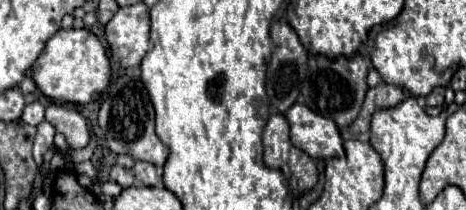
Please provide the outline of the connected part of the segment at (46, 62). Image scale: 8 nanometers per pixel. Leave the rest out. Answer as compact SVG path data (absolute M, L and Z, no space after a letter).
M59 30L47 40L41 56L31 68L31 78L35 86L55 102L89 104L107 90L111 80L111 64L105 54L105 48L91 30Z

